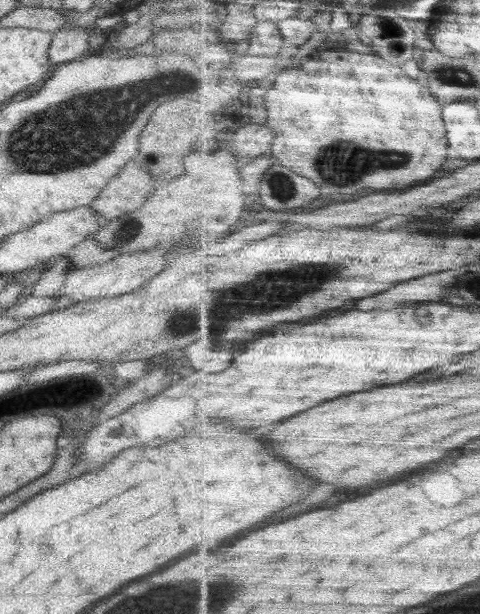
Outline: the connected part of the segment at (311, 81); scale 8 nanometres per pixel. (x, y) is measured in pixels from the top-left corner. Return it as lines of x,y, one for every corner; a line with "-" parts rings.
322,49
307,64
281,72
275,86
267,92
265,102
269,110
269,128
277,134
271,148
276,160
301,176
309,176
319,186
329,188
331,194
359,194
369,188
411,188
415,182
433,178
449,158
447,124
443,120
445,106
439,104
436,96
431,96
427,86
373,51

